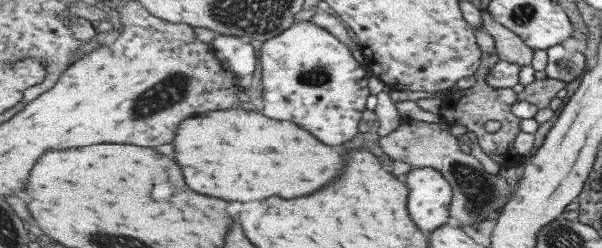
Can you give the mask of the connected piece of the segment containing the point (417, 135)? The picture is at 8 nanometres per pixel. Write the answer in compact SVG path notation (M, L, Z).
M405 120L394 133L379 138L382 151L393 160L404 161L411 167L433 167L450 180L454 188L454 199L451 201L451 217L461 222L461 227L474 227L487 220L495 209L503 207L510 197L509 185L499 173L487 173L481 161L471 154L461 151L461 141L449 131L441 129L438 123L427 123L419 120Z

